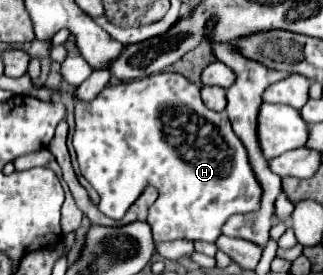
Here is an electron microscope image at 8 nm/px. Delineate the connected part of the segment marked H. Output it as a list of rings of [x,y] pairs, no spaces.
[[[158,72],[154,76],[146,76],[142,80],[132,80],[132,82],[120,82],[114,86],[106,86],[92,102],[78,102],[76,100],[76,132],[74,132],[74,150],[78,156],[78,164],[80,164],[80,172],[82,176],[92,184],[92,188],[100,194],[100,204],[98,210],[102,214],[106,214],[108,218],[120,220],[126,210],[134,204],[134,200],[142,194],[142,190],[146,186],[154,186],[158,190],[158,198],[156,202],[150,206],[148,212],[148,224],[152,226],[152,236],[156,242],[164,242],[164,240],[202,240],[202,242],[216,242],[216,238],[220,236],[220,230],[224,226],[224,222],[232,216],[232,214],[244,214],[244,212],[254,212],[260,208],[260,198],[262,198],[262,186],[248,162],[248,154],[244,144],[238,140],[238,136],[234,134],[228,114],[226,112],[214,112],[208,110],[200,98],[200,88],[196,84],[192,84],[190,80],[186,80],[182,74],[174,74],[174,72]]]

